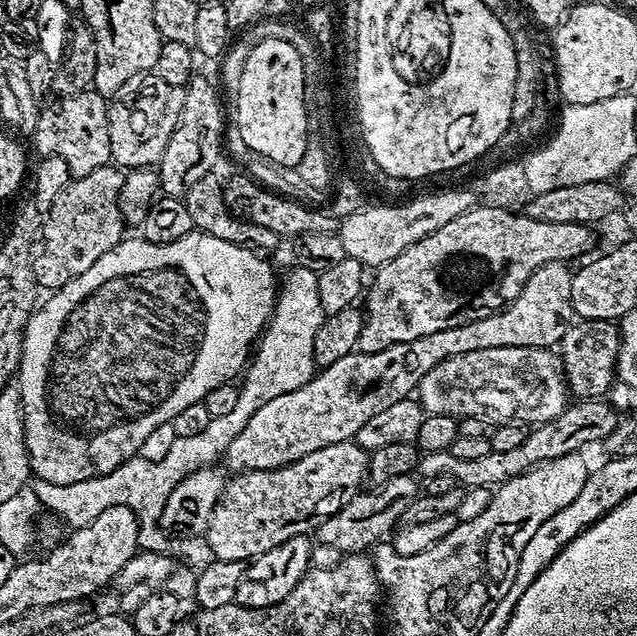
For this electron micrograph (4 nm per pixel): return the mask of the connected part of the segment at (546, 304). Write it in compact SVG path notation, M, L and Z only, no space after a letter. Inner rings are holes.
M562 263L541 265L523 285L518 297L505 306L503 313L494 313L491 317L482 317L479 321L467 320L465 323L441 329L432 335L424 335L420 339L412 339L408 343L396 343L384 351L375 353L359 353L357 351L344 355L344 359L336 359L336 363L325 366L314 375L306 385L286 395L279 395L261 407L252 419L244 426L244 431L232 440L224 456L224 461L231 465L231 470L275 469L284 467L304 455L312 455L312 451L320 451L320 447L328 447L332 443L349 441L372 419L372 415L384 411L384 407L392 407L392 403L409 398L417 390L420 379L428 375L436 363L448 359L452 355L464 355L468 351L480 351L497 345L536 345L554 347L562 340L562 336L570 330L575 320L575 311L570 302L571 274L566 273L567 266Z

